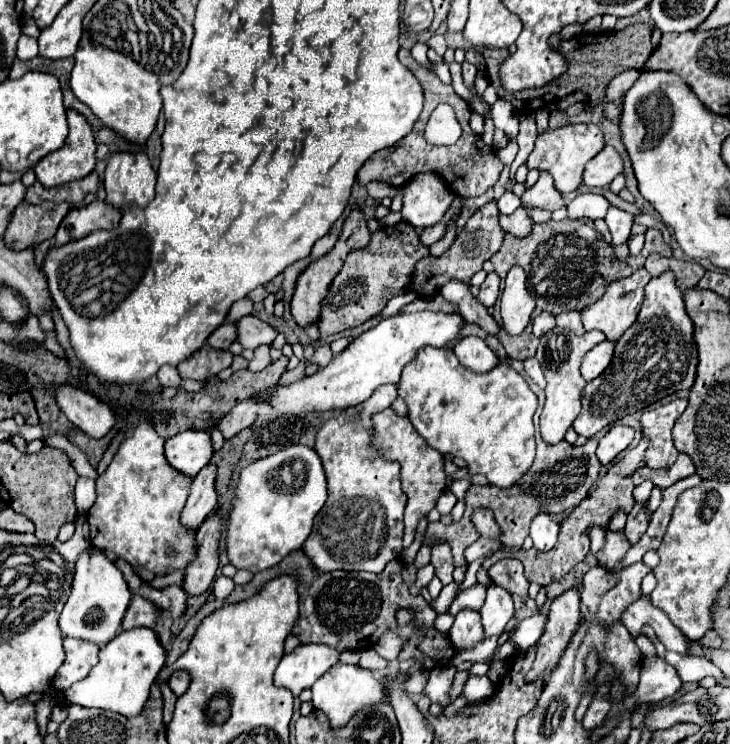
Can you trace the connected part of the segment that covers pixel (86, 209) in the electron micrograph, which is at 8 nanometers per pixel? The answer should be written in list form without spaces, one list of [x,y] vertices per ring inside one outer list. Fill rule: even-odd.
[[[91,202],[81,208],[73,208],[59,226],[55,234],[55,248],[81,240],[83,236],[89,236],[97,230],[113,230],[119,226],[121,212],[117,208],[111,208],[105,202]]]

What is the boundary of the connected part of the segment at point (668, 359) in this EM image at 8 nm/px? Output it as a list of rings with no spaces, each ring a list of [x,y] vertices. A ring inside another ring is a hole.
[[[667,270],[661,276],[651,278],[647,284],[639,318],[633,328],[629,328],[625,336],[615,342],[615,356],[611,366],[587,384],[583,392],[583,410],[573,422],[575,432],[591,438],[615,420],[645,410],[653,402],[677,390],[691,388],[695,380],[695,368],[697,348],[693,340],[693,322],[685,312],[675,274]]]

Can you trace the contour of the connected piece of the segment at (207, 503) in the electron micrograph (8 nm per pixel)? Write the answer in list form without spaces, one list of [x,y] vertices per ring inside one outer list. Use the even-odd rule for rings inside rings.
[[[207,464],[195,476],[189,500],[181,512],[181,522],[185,528],[191,526],[191,530],[197,530],[201,520],[205,520],[217,506],[215,478],[217,478],[217,464]]]

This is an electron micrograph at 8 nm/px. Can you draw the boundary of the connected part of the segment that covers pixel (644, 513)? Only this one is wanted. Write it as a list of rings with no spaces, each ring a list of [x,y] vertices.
[[[647,502],[635,504],[635,508],[629,512],[629,520],[627,520],[625,532],[627,532],[627,538],[631,540],[631,544],[635,544],[643,536],[643,532],[647,530],[649,518],[651,518],[651,512],[647,510]]]

